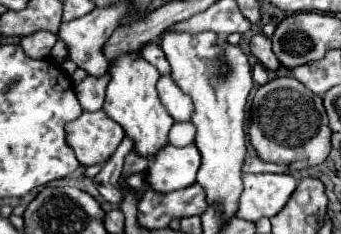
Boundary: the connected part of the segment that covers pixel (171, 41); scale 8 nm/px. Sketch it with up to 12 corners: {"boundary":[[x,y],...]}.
{"boundary":[[167,32],[193,100],[197,182],[225,218],[247,154],[249,60],[215,32]]}

